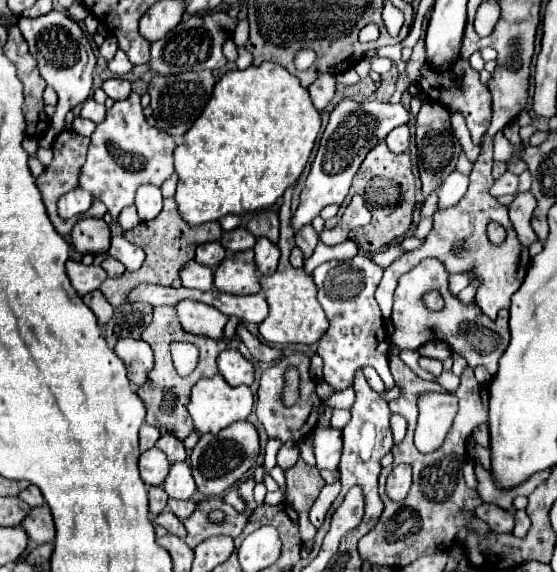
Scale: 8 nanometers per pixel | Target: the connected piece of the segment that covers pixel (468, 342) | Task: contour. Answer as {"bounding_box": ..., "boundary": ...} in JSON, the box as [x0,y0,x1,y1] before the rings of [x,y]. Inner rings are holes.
{"bounding_box":[390,259,510,375],"boundary":[[[424,259],[418,267],[402,275],[394,293],[394,307],[390,319],[396,327],[390,337],[390,343],[398,349],[418,349],[428,341],[446,341],[454,353],[462,355],[468,361],[468,367],[476,369],[478,365],[482,365],[488,369],[490,375],[496,375],[498,359],[506,351],[510,339],[508,325],[500,327],[498,321],[492,321],[488,315],[480,311],[476,301],[462,303],[456,295],[448,291],[448,271],[442,267],[438,259]],[[430,289],[438,289],[446,301],[440,313],[428,311],[422,303],[422,295]]]}

